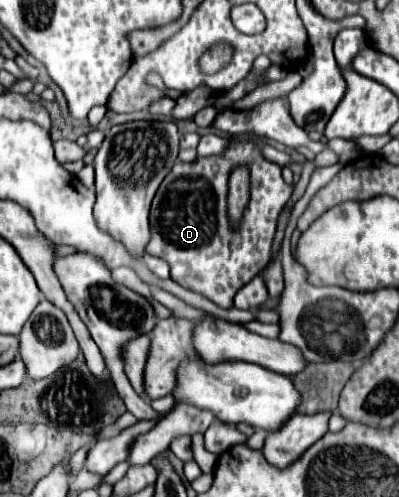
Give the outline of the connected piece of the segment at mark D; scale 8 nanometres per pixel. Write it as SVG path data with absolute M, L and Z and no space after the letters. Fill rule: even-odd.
M235 143L217 157L199 157L193 163L177 161L153 199L151 241L145 251L171 265L175 283L229 309L235 293L269 265L277 219L291 195L293 187L283 181L281 167L261 157L253 145ZM237 165L249 167L250 200L243 225L233 233L227 223L226 200L229 173Z

